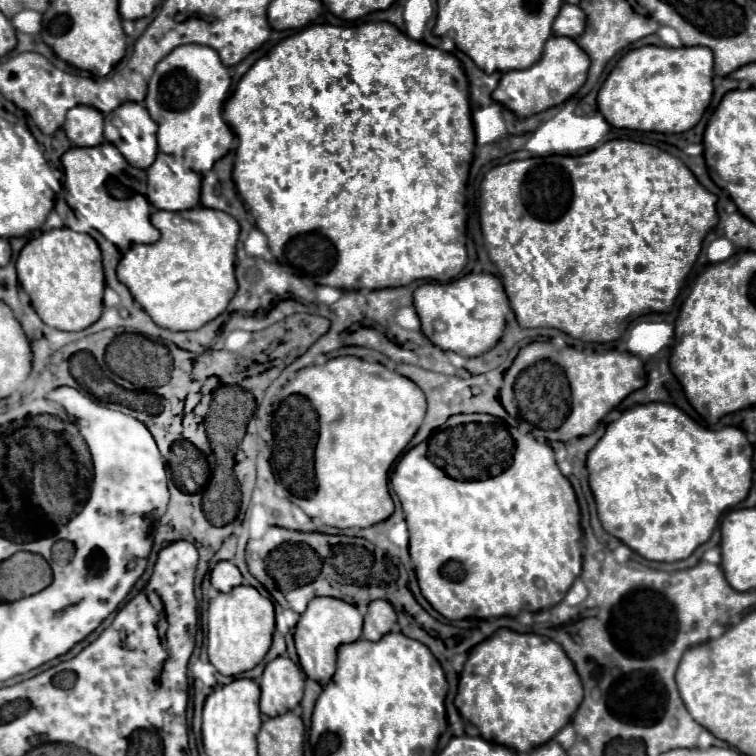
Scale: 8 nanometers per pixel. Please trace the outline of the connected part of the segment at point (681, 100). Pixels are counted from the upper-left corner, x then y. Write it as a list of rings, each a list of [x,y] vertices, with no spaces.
[[[644,45],[628,51],[618,65],[612,69],[602,89],[598,91],[598,109],[604,119],[618,129],[636,129],[636,131],[656,131],[656,133],[684,133],[692,129],[712,99],[712,77],[714,77],[714,57],[706,47],[656,47]]]

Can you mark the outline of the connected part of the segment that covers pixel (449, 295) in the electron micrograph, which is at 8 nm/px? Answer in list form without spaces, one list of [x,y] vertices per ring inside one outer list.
[[[468,273],[452,283],[424,283],[414,291],[414,307],[422,319],[422,333],[434,345],[446,351],[454,351],[462,357],[478,357],[490,351],[502,337],[502,331],[506,325],[506,313],[510,311],[510,303],[508,303],[508,297],[500,279],[490,273]]]

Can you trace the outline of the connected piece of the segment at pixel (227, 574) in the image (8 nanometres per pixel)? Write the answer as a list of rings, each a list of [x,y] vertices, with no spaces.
[[[220,561],[212,569],[212,587],[216,587],[222,593],[228,593],[230,589],[242,585],[242,575],[238,567],[232,561]]]

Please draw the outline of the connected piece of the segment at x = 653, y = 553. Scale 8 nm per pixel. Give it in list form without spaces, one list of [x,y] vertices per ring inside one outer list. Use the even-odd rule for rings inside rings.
[[[646,403],[646,405],[636,405],[628,411],[622,413],[620,419],[612,421],[606,427],[604,437],[596,443],[596,447],[588,453],[588,481],[590,481],[590,489],[594,493],[596,499],[596,507],[598,507],[598,517],[602,521],[602,527],[614,535],[616,539],[620,539],[624,545],[628,545],[630,549],[634,549],[636,553],[640,553],[646,559],[652,561],[680,561],[690,557],[696,547],[700,547],[702,543],[706,543],[712,537],[712,531],[718,525],[720,515],[730,509],[736,507],[738,503],[742,503],[750,491],[752,485],[752,445],[746,439],[744,431],[740,431],[738,427],[724,427],[724,429],[706,429],[702,425],[698,425],[694,419],[690,419],[682,409],[678,409],[676,405],[668,405],[668,403]]]

